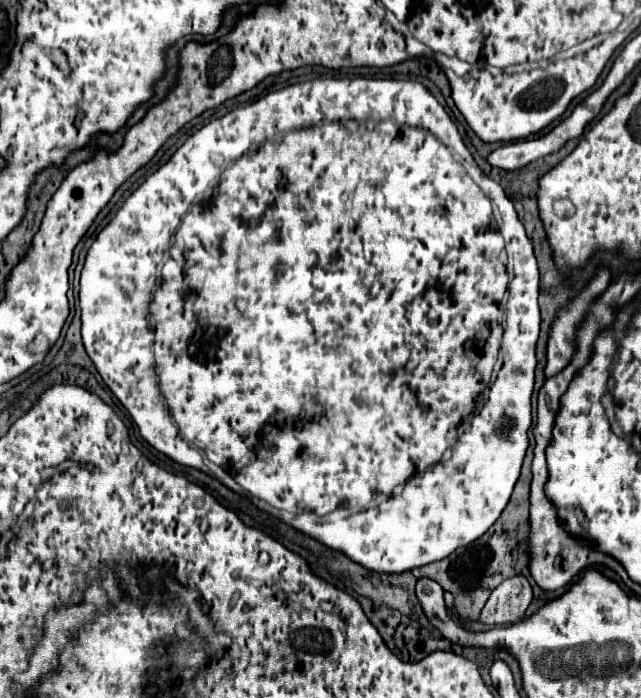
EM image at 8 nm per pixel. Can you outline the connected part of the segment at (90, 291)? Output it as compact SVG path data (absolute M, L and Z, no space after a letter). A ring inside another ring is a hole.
M320 77L268 93L260 101L234 109L196 131L168 163L152 173L126 199L116 217L98 233L88 249L80 275L78 301L82 311L82 339L88 357L110 391L128 409L140 435L154 449L176 463L218 477L226 487L240 495L244 495L244 491L250 493L249 501L266 501L265 512L294 529L304 527L304 535L344 553L368 571L404 573L442 561L458 547L466 547L482 537L496 523L510 499L520 475L528 447L528 429L532 425L532 387L536 341L540 333L539 281L532 241L526 237L512 201L504 195L498 183L488 181L480 171L450 115L422 83ZM166 247L170 247L170 257L156 283L156 267L162 261ZM298 415L330 415L330 419L298 419ZM198 449L216 463L214 473L208 463L204 463L204 455Z

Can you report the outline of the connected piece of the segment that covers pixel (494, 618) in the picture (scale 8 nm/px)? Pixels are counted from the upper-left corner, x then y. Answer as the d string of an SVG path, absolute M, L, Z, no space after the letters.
M516 575L496 587L480 613L480 623L504 625L516 623L524 617L526 607L532 601L532 587L526 577Z

